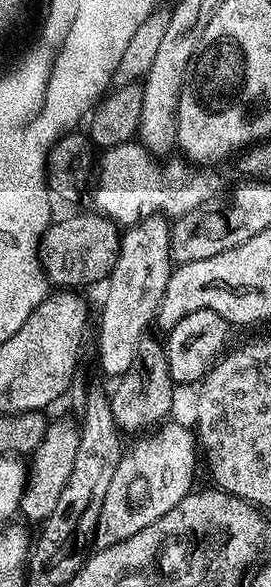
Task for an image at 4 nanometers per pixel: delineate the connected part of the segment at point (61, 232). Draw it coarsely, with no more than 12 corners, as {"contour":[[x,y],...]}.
{"contour":[[98,212],[52,221],[39,264],[55,288],[102,283],[120,227]]}

